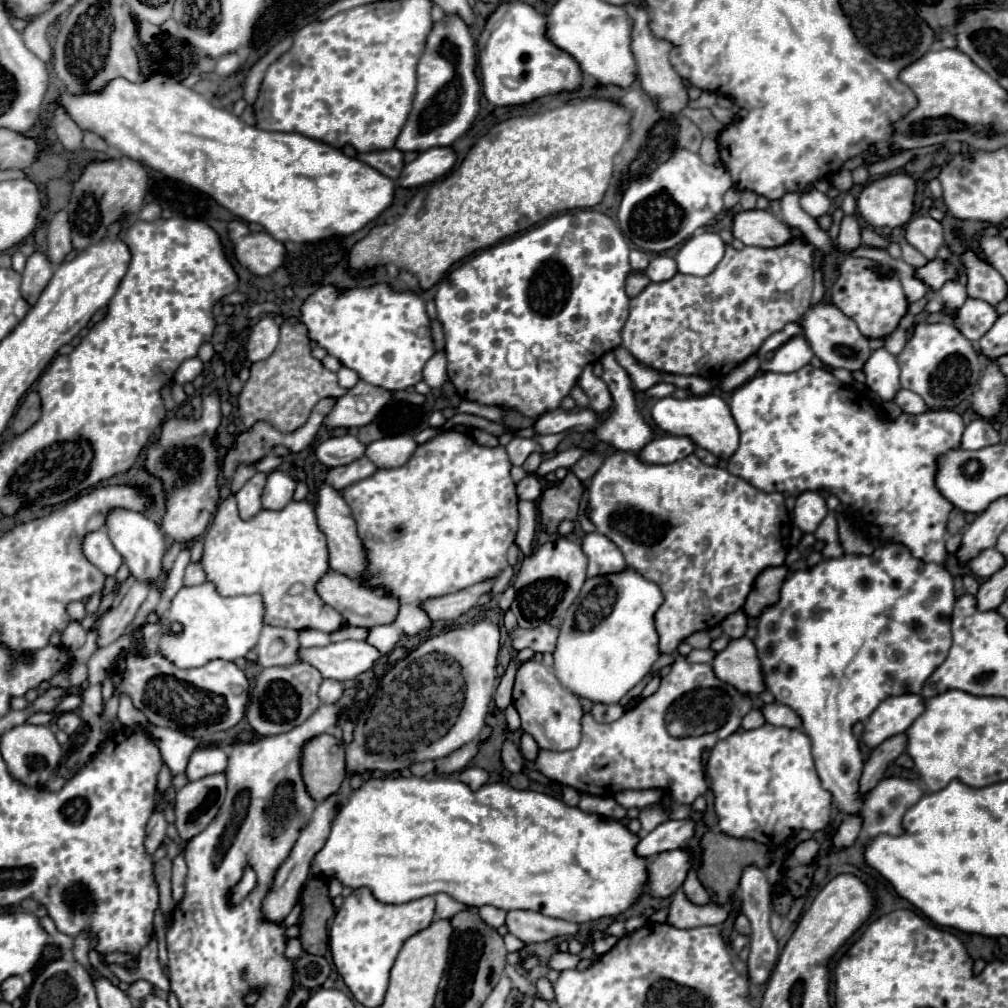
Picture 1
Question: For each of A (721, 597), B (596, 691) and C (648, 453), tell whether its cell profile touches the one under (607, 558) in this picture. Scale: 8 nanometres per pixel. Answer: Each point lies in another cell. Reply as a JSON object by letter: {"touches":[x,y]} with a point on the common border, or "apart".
{"A":{"touches":[615,545]},"B":{"touches":[607,574]},"C":"apart"}

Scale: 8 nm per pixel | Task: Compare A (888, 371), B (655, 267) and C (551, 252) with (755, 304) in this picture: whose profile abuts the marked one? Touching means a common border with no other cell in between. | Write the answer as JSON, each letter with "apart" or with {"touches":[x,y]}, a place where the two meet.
{"A":"apart","B":{"touches":[664,280]},"C":{"touches":[625,322]}}

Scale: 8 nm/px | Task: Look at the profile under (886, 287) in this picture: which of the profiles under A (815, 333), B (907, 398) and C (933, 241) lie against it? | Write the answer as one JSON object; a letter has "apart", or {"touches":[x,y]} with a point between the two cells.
{"A":{"touches":[848,318]},"B":"apart","C":"apart"}

